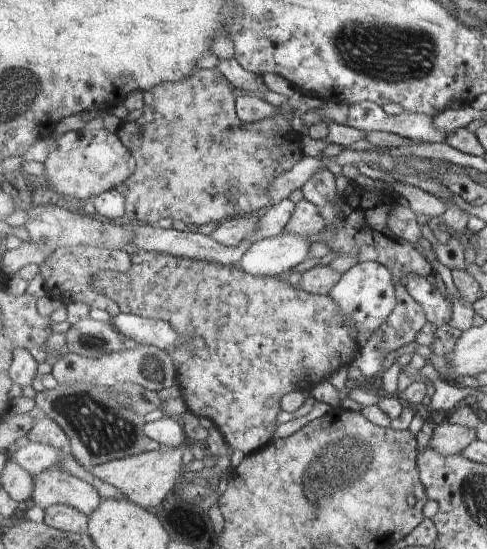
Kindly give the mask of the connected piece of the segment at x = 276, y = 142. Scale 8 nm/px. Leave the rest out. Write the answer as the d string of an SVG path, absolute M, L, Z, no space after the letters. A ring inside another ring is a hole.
M197 68L191 76L188 76L184 80L179 82L164 82L163 84L157 85L148 91L143 92L144 97L144 106L142 107L142 115L133 121L125 121L121 128L118 130L119 138L124 142L124 145L127 145L127 148L135 155L137 159L137 170L124 182L119 185L117 188L120 193L124 194L126 198L126 218L135 221L144 221L146 224L156 226L162 219L172 219L173 221L182 221L185 224L192 225L196 224L204 225L204 223L222 223L226 219L232 219L234 215L243 215L249 214L250 211L254 209L262 209L262 207L268 207L270 205L271 187L273 186L274 180L280 175L289 172L291 169L294 169L294 166L297 163L300 163L304 158L304 151L302 151L302 135L294 131L294 127L290 125L290 119L293 117L299 116L298 114L293 114L292 116L285 115L284 113L275 114L272 117L264 118L258 122L244 122L239 118L236 109L236 99L234 97L234 86L228 82L228 79L224 77L223 73L217 68L214 69L204 69ZM204 185L218 185L218 189L226 189L222 185L234 185L230 187L228 191L224 193L216 193L212 197L212 203L204 203L200 195L200 187L204 189Z

